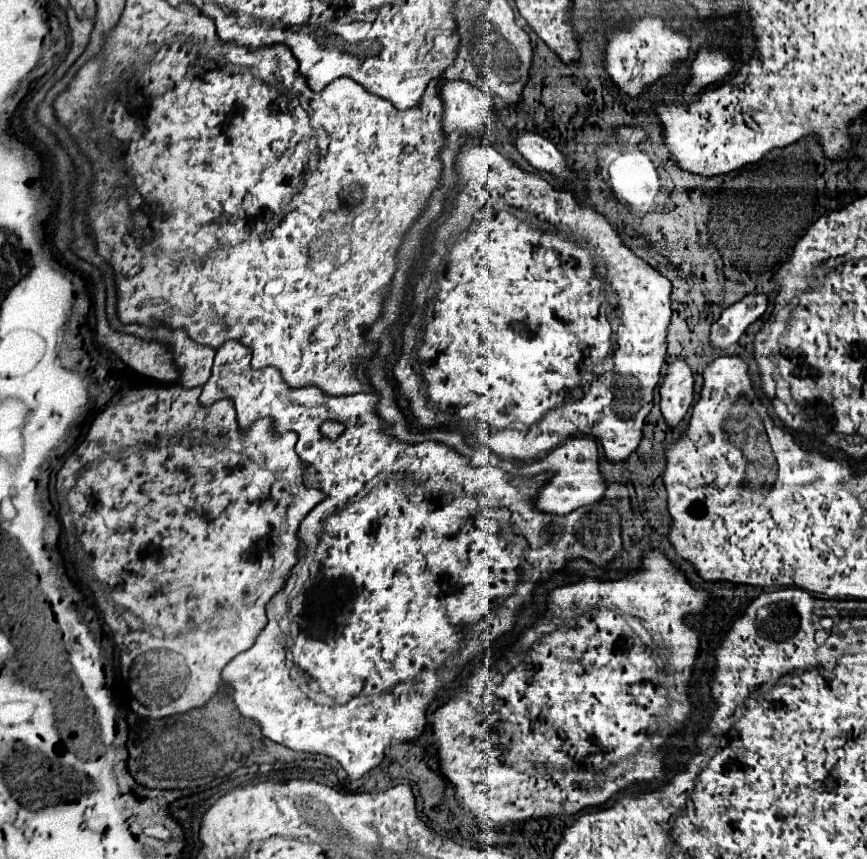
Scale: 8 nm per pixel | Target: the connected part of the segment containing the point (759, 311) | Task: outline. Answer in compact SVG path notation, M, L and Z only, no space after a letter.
M748 295L722 311L720 319L710 329L710 345L714 349L728 349L736 345L746 327L764 315L766 307L768 299L764 295Z

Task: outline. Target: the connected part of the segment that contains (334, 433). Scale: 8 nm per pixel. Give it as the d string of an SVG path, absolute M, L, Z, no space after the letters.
M328 419L328 421L324 421L322 425L320 425L320 433L322 435L326 435L328 439L338 439L342 433L344 433L344 425L340 423L340 421L334 421L334 419Z

